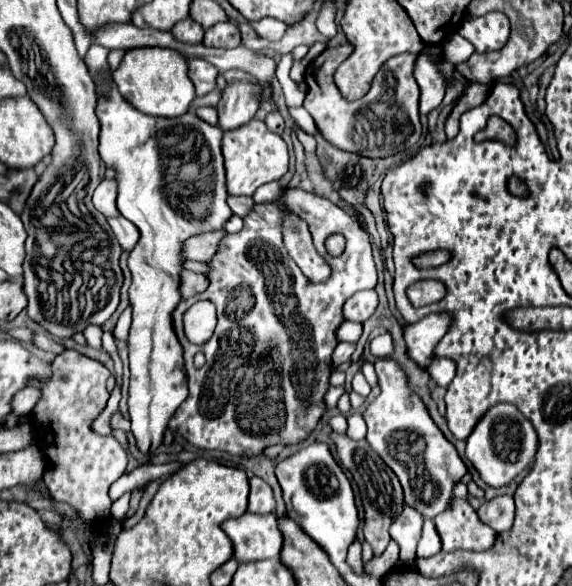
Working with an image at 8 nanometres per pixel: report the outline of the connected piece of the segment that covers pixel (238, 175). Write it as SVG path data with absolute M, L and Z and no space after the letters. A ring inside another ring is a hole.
M252 119L250 123L224 131L222 155L226 167L226 189L228 195L252 195L260 185L280 179L288 171L288 149L280 135L272 133L264 121Z

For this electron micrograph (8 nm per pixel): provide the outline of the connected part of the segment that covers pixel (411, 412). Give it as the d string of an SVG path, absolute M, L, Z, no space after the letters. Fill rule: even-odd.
M382 357L376 359L374 367L382 393L362 413L368 425L366 441L398 475L404 489L406 505L414 505L414 509L418 509L424 519L434 519L442 511L450 509L452 489L466 475L468 469L458 457L456 447L444 437L444 433L430 417L422 399L410 389L408 375L404 373L402 365L392 357Z

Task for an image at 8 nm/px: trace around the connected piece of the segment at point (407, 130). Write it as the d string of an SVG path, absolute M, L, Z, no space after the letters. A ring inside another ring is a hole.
M350 43L340 47L328 47L310 63L304 75L308 83L304 109L310 111L312 119L320 129L320 135L342 151L358 153L370 159L390 157L400 151L406 151L422 135L418 113L418 83L414 81L414 59L418 59L418 55L400 53L390 57L374 77L370 91L362 99L348 101L340 95L340 89L334 81L334 73L338 65L346 57L350 57L350 51Z

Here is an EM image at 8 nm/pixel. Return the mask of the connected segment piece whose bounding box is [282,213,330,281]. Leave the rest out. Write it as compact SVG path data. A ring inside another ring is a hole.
M286 213L284 225L282 225L284 245L290 253L290 257L298 263L298 267L312 279L312 281L324 281L330 275L328 263L316 253L312 245L312 237L308 231L306 221L302 217Z

